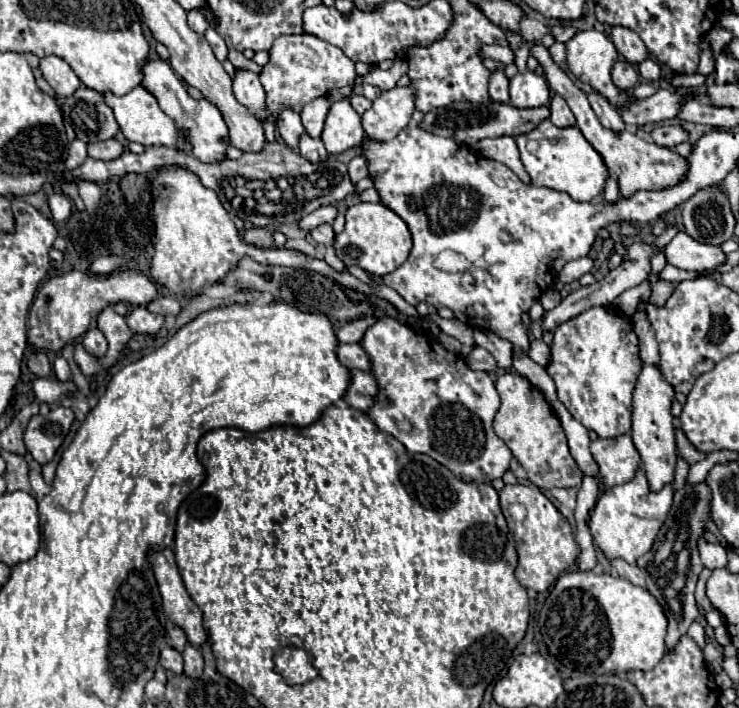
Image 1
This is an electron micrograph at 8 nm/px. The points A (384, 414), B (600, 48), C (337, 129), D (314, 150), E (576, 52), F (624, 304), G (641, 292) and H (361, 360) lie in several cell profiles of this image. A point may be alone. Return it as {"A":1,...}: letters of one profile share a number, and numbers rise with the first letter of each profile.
{"A":1,"B":2,"C":3,"D":4,"E":2,"F":5,"G":5,"H":6}

